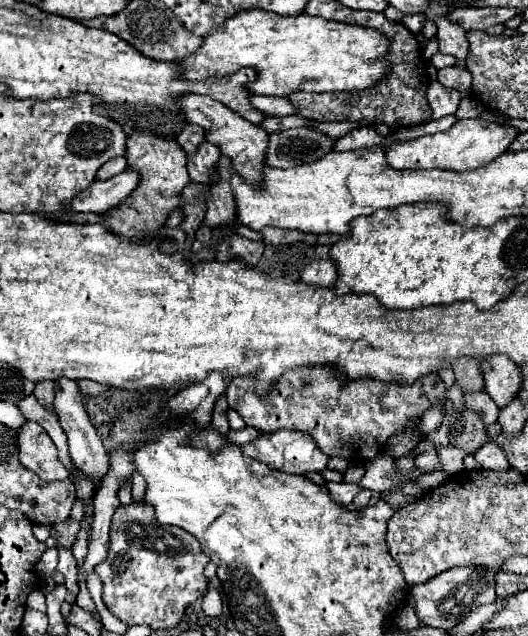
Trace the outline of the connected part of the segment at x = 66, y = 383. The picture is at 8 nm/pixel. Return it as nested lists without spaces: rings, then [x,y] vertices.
[[[58,378],[56,382],[56,398],[54,398],[54,410],[58,414],[58,420],[62,424],[62,430],[66,432],[68,436],[68,446],[70,446],[70,458],[72,462],[82,468],[90,478],[92,482],[96,484],[108,470],[108,454],[106,454],[106,448],[102,446],[102,440],[98,438],[86,410],[84,410],[84,404],[82,404],[82,396],[80,396],[80,390],[78,390],[78,384],[74,380],[66,380],[66,378]]]

